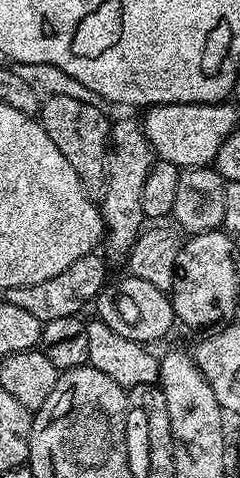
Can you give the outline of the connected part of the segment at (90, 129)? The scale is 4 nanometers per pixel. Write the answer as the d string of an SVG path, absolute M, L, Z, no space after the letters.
M53 94L49 99L42 101L39 106L39 121L42 128L47 132L47 136L51 136L51 140L55 140L55 148L59 148L59 152L63 152L63 156L67 156L67 160L71 160L71 168L75 168L75 172L85 183L86 187L100 187L107 177L107 155L109 153L109 127L110 119L105 119L105 114L97 106L92 106L89 102L84 102L81 98L76 98L73 94Z

